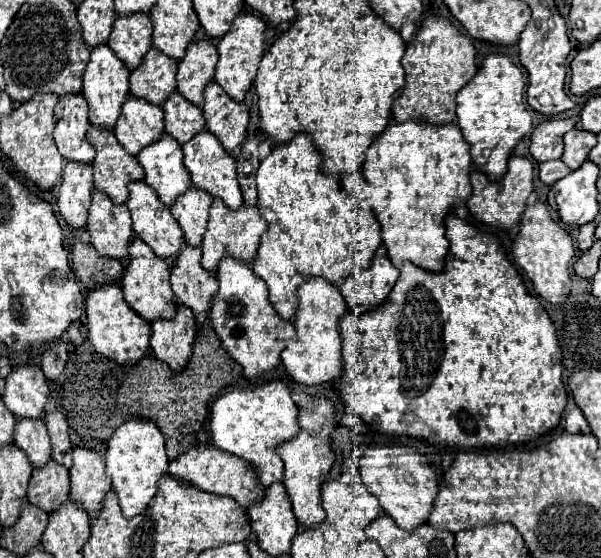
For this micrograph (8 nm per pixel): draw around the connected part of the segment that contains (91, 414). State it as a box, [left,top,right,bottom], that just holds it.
[52,320,242,458]

